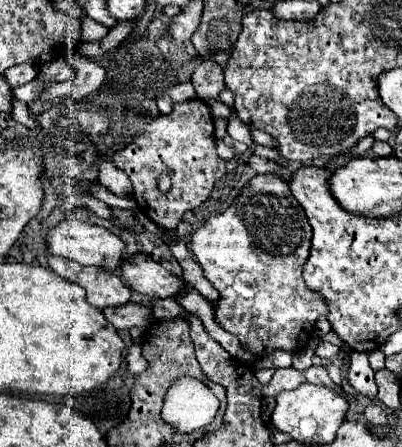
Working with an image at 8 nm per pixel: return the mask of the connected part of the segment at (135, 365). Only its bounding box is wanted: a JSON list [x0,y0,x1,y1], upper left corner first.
[127,344,145,374]

